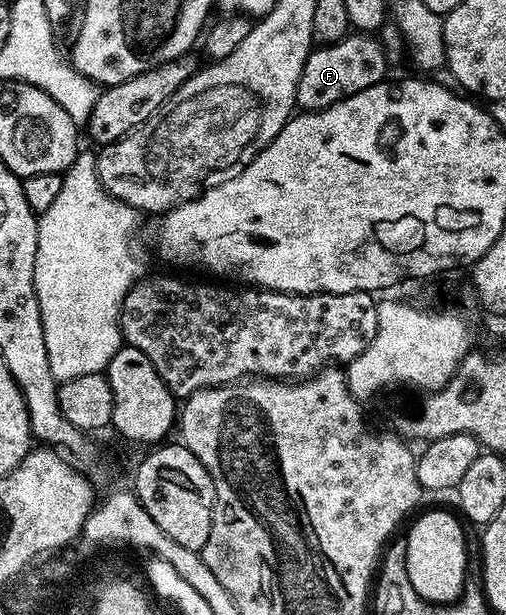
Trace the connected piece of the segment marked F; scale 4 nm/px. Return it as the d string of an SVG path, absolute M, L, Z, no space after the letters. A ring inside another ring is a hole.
M360 31L350 32L334 45L322 45L309 54L303 63L303 75L299 75L296 108L306 113L317 113L331 107L367 87L386 80L385 68L391 62L385 57L385 49L376 36Z

